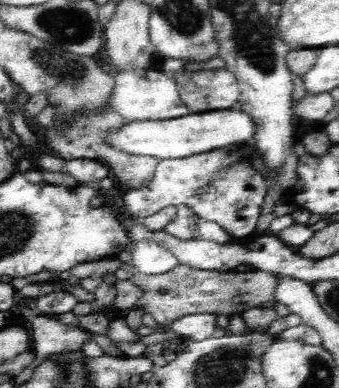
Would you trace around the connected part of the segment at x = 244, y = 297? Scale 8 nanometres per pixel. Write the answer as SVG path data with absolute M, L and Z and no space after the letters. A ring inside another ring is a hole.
M175 266L166 274L142 274L135 271L130 278L143 288L143 296L137 304L143 304L143 312L155 316L159 325L170 325L188 314L217 312L224 315L237 315L248 308L261 306L263 302L275 299L277 275L263 270L249 269L246 272L219 272L217 270L195 270L189 266Z

